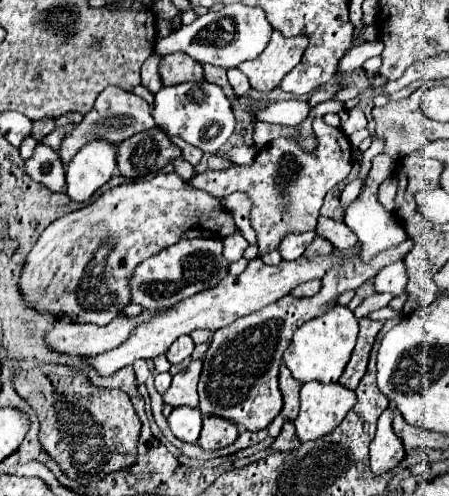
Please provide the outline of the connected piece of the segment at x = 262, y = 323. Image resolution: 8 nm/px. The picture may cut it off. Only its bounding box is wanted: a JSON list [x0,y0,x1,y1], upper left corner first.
[198,237,414,431]

